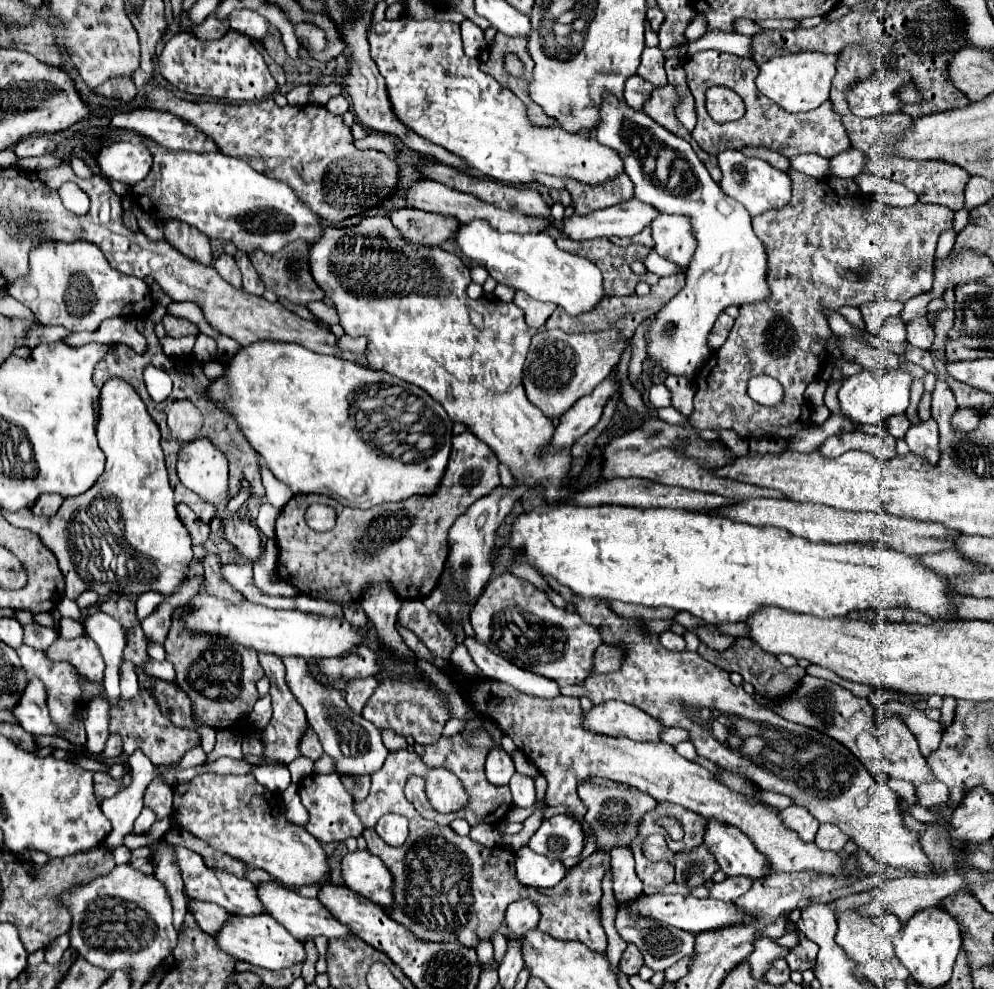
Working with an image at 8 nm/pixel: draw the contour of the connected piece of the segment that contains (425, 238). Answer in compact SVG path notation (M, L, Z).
M422 210L392 212L392 224L396 230L400 230L400 236L406 240L406 244L428 248L440 246L458 228L458 220Z

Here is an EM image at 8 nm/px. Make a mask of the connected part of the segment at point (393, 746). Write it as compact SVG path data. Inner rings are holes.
M390 729L381 730L382 740L389 751L396 751L407 748L407 741L404 736L395 734Z

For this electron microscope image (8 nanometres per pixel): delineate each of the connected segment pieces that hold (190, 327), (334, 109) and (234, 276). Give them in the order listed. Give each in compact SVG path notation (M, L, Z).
M164 316L162 324L164 324L164 330L166 330L166 336L170 336L170 338L182 338L182 336L188 336L188 334L198 334L198 328L186 318Z
M336 96L336 98L330 98L330 102L326 104L326 108L328 108L332 114L344 114L344 112L348 112L350 102L348 102L344 96Z
M222 254L222 256L214 262L214 268L218 270L218 274L220 274L228 284L232 284L234 288L242 288L242 276L240 276L240 270L238 270L238 266L236 266L236 262L234 262L232 256Z

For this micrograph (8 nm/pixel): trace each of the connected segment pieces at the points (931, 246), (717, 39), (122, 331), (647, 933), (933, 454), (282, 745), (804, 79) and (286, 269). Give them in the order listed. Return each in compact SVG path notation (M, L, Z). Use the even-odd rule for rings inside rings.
M794 168L788 170L788 176L792 180L790 202L782 210L768 210L752 218L754 232L768 252L768 282L772 294L766 302L740 308L740 316L736 318L728 340L716 354L710 356L706 366L700 370L700 378L694 378L694 412L690 414L688 422L696 430L732 430L742 438L792 438L798 430L810 424L810 410L806 408L804 390L820 374L822 348L830 334L822 310L838 310L846 304L862 306L876 300L906 302L912 296L924 294L932 288L936 242L944 230L952 228L952 210L940 204L922 202L916 202L908 208L894 208L872 196L866 196L866 204L860 204L852 196L838 196L830 188L828 180L806 176ZM758 374L772 376L784 386L784 402L776 406L762 406L748 396L746 384Z
M710 32L704 34L698 42L694 42L696 52L706 50L706 48L716 48L740 58L752 58L752 38L742 36L742 34L722 34L722 32Z
M108 318L100 324L100 328L96 332L72 334L64 342L70 346L76 346L76 348L90 344L90 342L98 342L98 344L114 344L114 346L126 344L128 348L132 348L138 354L142 354L146 350L144 336L134 330L134 320L128 320L128 318Z
M624 906L618 908L618 934L626 940L626 942L634 942L636 948L642 952L644 956L644 964L652 970L666 970L672 964L676 964L680 958L690 956L694 952L694 934L662 924L650 916L642 916L642 914L634 914Z
M932 418L912 424L904 434L904 440L914 454L920 454L930 462L938 462L938 424Z
M262 652L258 654L258 660L260 660L266 676L270 678L270 696L272 696L272 708L274 708L272 720L260 732L260 742L264 746L264 760L278 762L278 764L290 764L300 754L298 742L300 742L300 736L304 734L304 730L308 726L306 714L298 706L298 702L294 702L294 696L290 696L290 690L288 690L288 686L284 682L284 666L282 666L282 660L278 656L274 656L274 654L262 654Z
M798 52L798 54L774 56L772 60L760 66L756 86L764 96L782 106L786 112L808 112L828 100L830 84L836 74L836 64L838 64L838 54Z
M296 240L286 244L282 250L278 250L276 254L266 254L262 250L250 250L246 252L250 262L254 264L260 280L264 282L266 290L272 290L278 298L286 298L294 304L308 304L310 300L322 300L324 292L320 290L320 286L314 282L312 274L310 274L310 264L308 264L308 250L310 244Z

